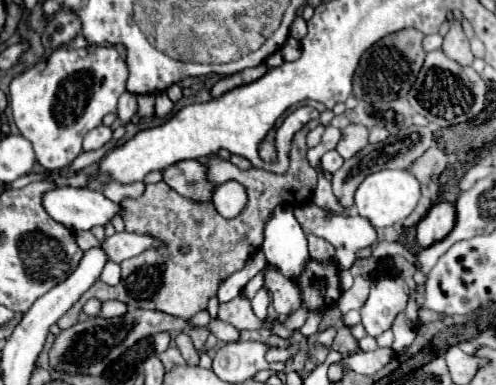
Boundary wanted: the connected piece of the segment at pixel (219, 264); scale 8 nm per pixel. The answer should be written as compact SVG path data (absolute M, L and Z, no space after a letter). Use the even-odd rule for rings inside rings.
M309 121L303 129L299 129L293 135L291 141L291 153L289 153L289 169L283 175L269 173L259 167L251 169L239 169L231 161L221 157L211 157L207 161L207 179L219 187L225 181L237 181L247 189L249 203L247 207L233 219L221 217L213 203L197 203L191 201L177 191L173 191L167 183L159 181L155 185L147 185L145 193L137 199L123 199L121 205L121 217L125 221L125 231L129 233L143 233L159 239L163 247L147 249L139 253L137 257L125 259L121 263L121 281L119 287L109 287L101 281L97 281L83 297L81 303L85 303L91 297L97 297L101 301L119 299L127 305L141 307L141 309L157 309L165 311L175 317L193 317L197 311L207 307L207 299L217 293L217 285L227 279L227 275L239 271L245 267L251 253L259 251L259 245L263 243L263 229L267 219L271 217L273 209L277 205L293 207L297 193L297 207L305 205L317 187L317 173L307 163L307 145L305 135L317 127L319 121ZM181 245L187 245L191 251L183 255L179 249Z

